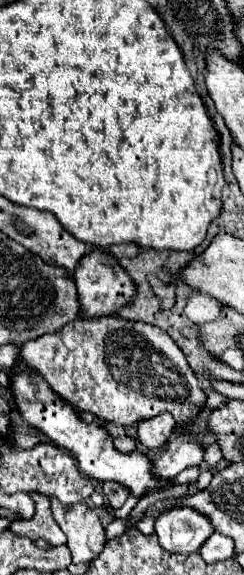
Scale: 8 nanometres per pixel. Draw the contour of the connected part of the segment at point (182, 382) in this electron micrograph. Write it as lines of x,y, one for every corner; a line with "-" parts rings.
99,316
99,318
91,318
91,320
75,318
65,328
61,328
53,334
45,334
41,338
25,342
21,346
21,356
25,358
25,362
31,368
35,368
49,382
49,386
53,390
57,390
57,394
63,400
71,402
73,406
77,406
83,412
95,414
101,422
115,422
115,424
127,426
127,424
135,424
145,418
151,418
163,410
169,410
179,426
177,426
175,434
169,438
167,450
163,452
163,456
153,462
155,476
161,476
161,478
171,476
173,478
179,472
183,472
185,468
203,462
205,448
201,446
199,438
189,436
189,428
195,424
193,420
203,410
207,396
205,396
205,390
201,388
195,372
187,364
185,354
179,350
179,346
173,342
173,338
167,332
163,332
161,328
145,324
145,322
123,320
119,316

